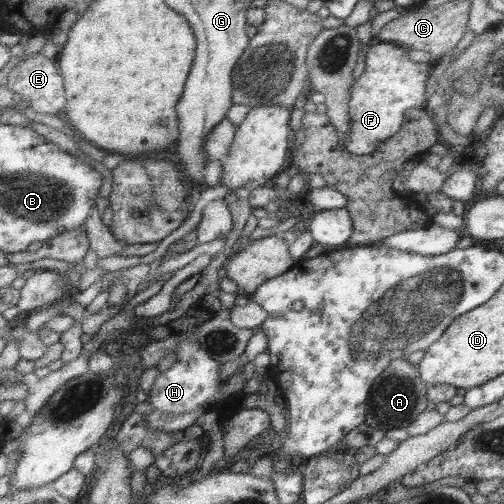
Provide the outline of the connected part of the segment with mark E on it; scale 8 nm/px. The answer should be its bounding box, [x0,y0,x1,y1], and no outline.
[7,53,64,116]

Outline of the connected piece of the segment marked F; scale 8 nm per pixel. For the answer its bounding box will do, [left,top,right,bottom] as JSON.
[342,42,432,155]

